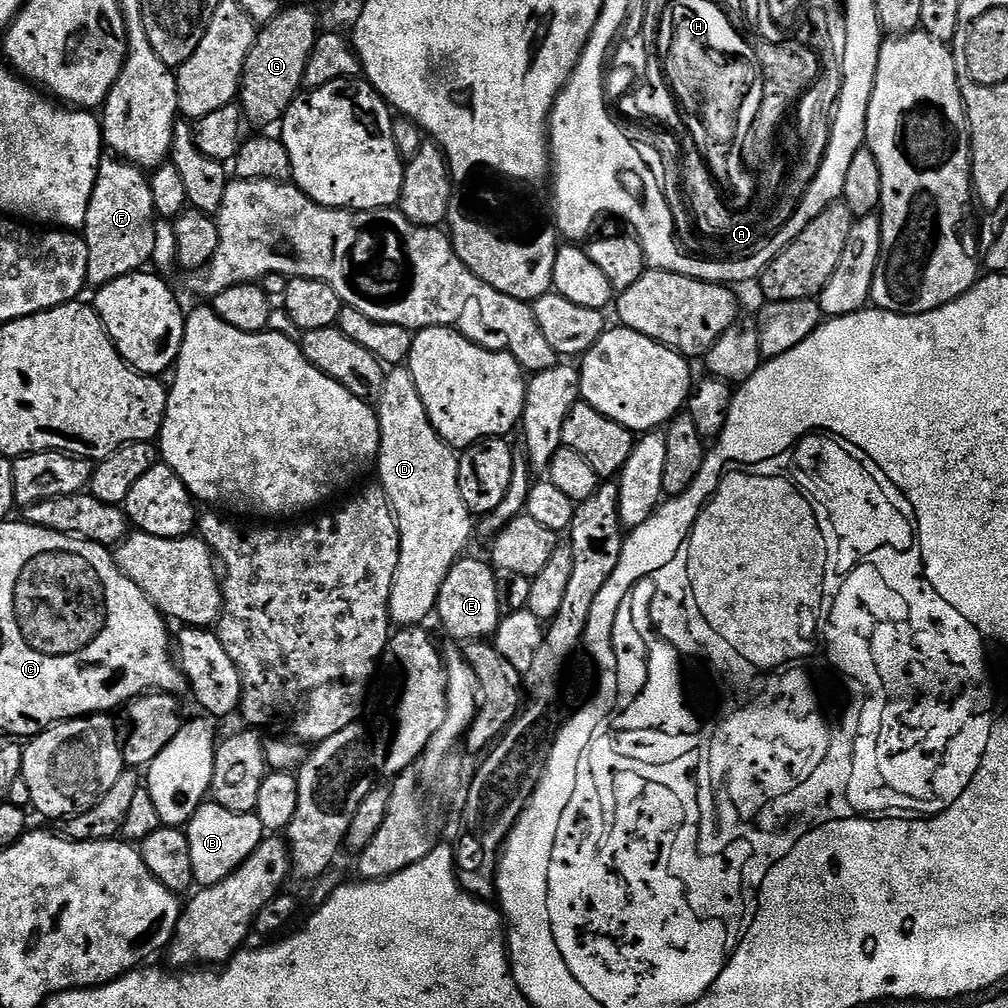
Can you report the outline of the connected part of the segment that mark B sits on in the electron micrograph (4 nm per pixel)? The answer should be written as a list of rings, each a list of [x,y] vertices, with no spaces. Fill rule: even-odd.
[[[215,802],[201,804],[192,816],[192,821],[186,825],[186,831],[190,842],[190,858],[194,861],[194,878],[200,886],[225,880],[261,847],[260,839],[266,836],[262,822],[255,814],[226,810]]]

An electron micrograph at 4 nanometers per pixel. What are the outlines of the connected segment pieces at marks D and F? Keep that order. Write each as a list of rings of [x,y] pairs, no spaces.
[[[393,367],[385,375],[376,416],[380,420],[378,484],[388,496],[388,503],[392,505],[400,531],[398,570],[394,570],[390,586],[388,615],[393,625],[420,626],[425,623],[424,619],[428,615],[431,617],[435,613],[438,594],[442,590],[442,582],[446,582],[446,574],[450,574],[456,561],[465,555],[464,547],[467,546],[472,532],[474,536],[474,516],[468,511],[466,502],[462,502],[462,490],[458,486],[460,461],[457,453],[434,430],[426,414],[426,406],[418,394],[418,386],[414,386],[414,378],[407,367]]]
[[[101,159],[82,229],[84,244],[88,248],[89,285],[109,284],[132,272],[139,272],[155,254],[158,217],[148,182],[145,169],[129,164],[127,160]]]

